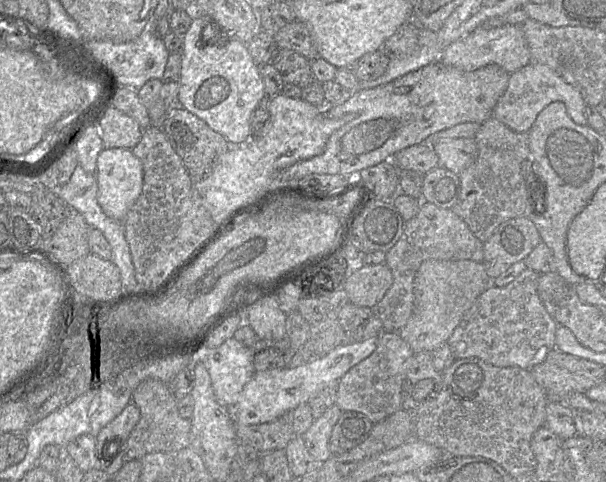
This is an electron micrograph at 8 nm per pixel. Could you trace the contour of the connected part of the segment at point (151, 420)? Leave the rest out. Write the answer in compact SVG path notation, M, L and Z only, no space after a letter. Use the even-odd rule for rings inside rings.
M154 379L144 380L132 391L132 403L140 410L140 419L127 440L124 463L141 460L151 453L176 454L190 447L190 419L185 419L179 414L176 399L166 383Z

